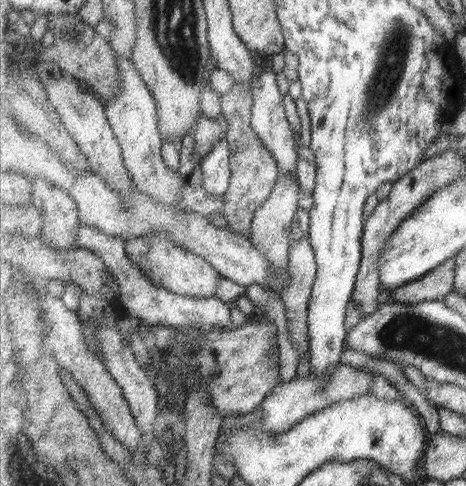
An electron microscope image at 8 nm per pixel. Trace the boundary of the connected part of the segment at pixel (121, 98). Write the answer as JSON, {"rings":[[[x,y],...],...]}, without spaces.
{"rings":[[[116,53],[117,66],[121,70],[123,90],[120,94],[116,92],[116,98],[106,102],[109,122],[116,132],[117,140],[123,149],[124,163],[132,174],[134,184],[143,193],[153,197],[157,202],[165,206],[179,209],[181,213],[189,213],[191,210],[184,208],[181,202],[181,187],[185,185],[184,178],[177,172],[167,168],[161,156],[163,137],[159,131],[159,117],[157,102],[151,94],[151,89],[143,80],[141,73],[137,70],[132,59],[123,57]]]}

